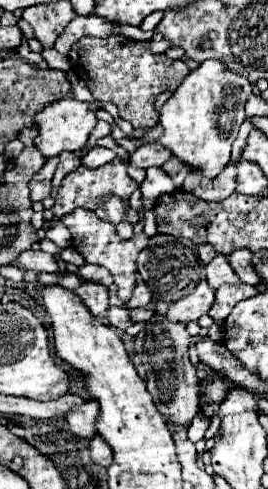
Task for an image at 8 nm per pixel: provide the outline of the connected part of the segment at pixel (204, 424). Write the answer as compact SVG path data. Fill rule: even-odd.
M199 412L197 416L195 416L195 420L191 422L191 426L189 426L189 440L191 442L199 442L203 436L205 436L205 432L207 432L207 428L209 428L209 420Z

